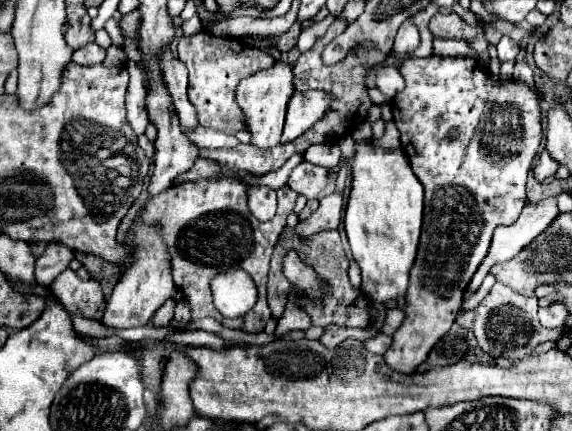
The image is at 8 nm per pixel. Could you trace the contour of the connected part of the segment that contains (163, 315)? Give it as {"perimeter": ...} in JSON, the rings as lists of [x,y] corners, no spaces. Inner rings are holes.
{"perimeter":[[[166,300],[164,302],[164,306],[154,314],[154,318],[152,318],[152,322],[154,324],[158,324],[158,326],[166,326],[172,318],[174,318],[174,308],[176,308],[176,300]]]}

